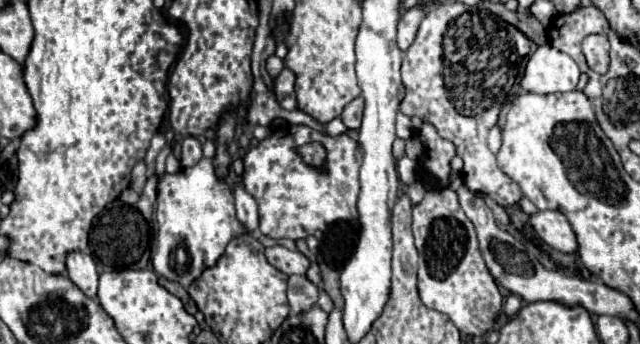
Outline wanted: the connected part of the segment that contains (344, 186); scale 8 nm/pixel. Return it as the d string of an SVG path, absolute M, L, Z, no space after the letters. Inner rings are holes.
M293 125L287 131L271 133L245 155L243 187L259 205L261 233L273 239L305 239L315 231L325 231L335 221L357 219L357 195L361 149L347 133L331 137L305 125ZM319 141L327 149L327 171L317 171L301 161L297 147Z

